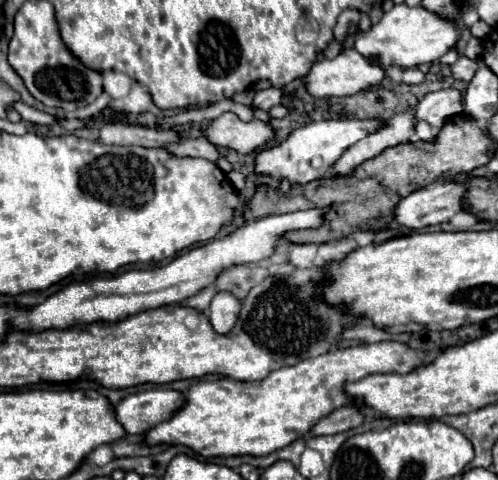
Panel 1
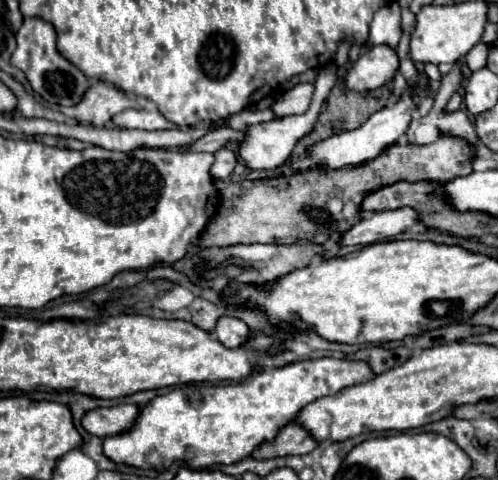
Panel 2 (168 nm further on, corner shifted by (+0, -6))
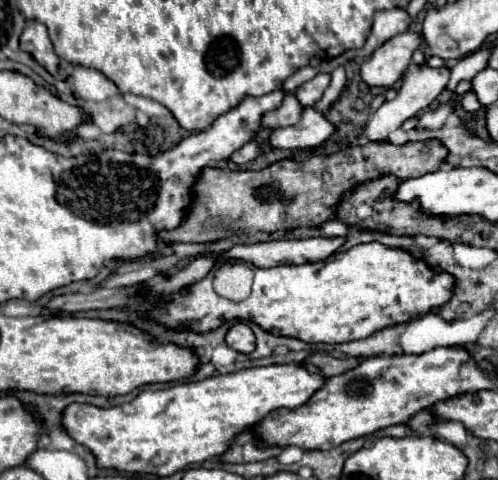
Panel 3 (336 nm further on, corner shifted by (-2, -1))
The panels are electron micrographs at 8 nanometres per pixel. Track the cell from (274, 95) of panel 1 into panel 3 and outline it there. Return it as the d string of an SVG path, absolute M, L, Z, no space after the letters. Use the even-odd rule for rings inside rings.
M318 73L314 79L310 79L310 81L306 81L304 85L300 85L300 87L296 89L298 101L300 101L304 107L314 105L314 103L322 97L324 89L330 85L330 79L332 79L330 73Z

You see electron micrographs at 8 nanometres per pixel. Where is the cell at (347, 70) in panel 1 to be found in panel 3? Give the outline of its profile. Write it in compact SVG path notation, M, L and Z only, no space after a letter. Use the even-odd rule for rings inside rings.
M404 31L384 45L380 45L368 61L362 63L360 75L364 83L372 87L390 87L402 79L404 71L412 63L412 53L422 45L422 35L416 31Z

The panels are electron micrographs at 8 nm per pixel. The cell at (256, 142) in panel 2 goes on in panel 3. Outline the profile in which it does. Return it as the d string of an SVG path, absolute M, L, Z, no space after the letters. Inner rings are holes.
M306 107L300 123L274 129L270 135L270 143L272 147L280 149L314 149L320 147L334 131L334 123L330 123L322 113L314 111L312 107Z

